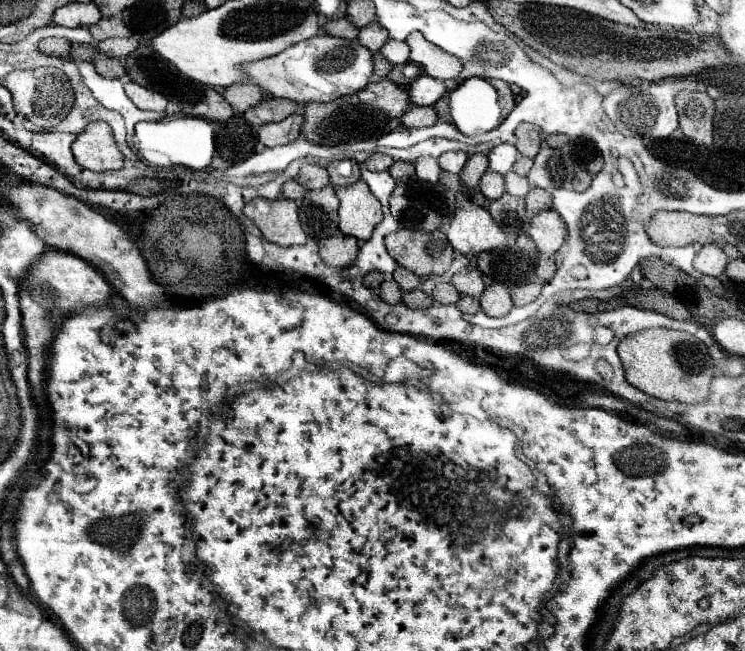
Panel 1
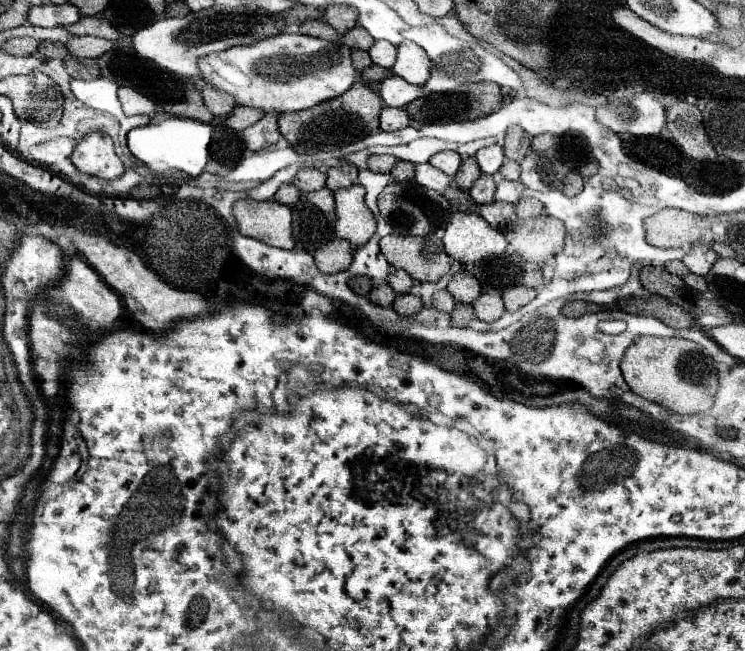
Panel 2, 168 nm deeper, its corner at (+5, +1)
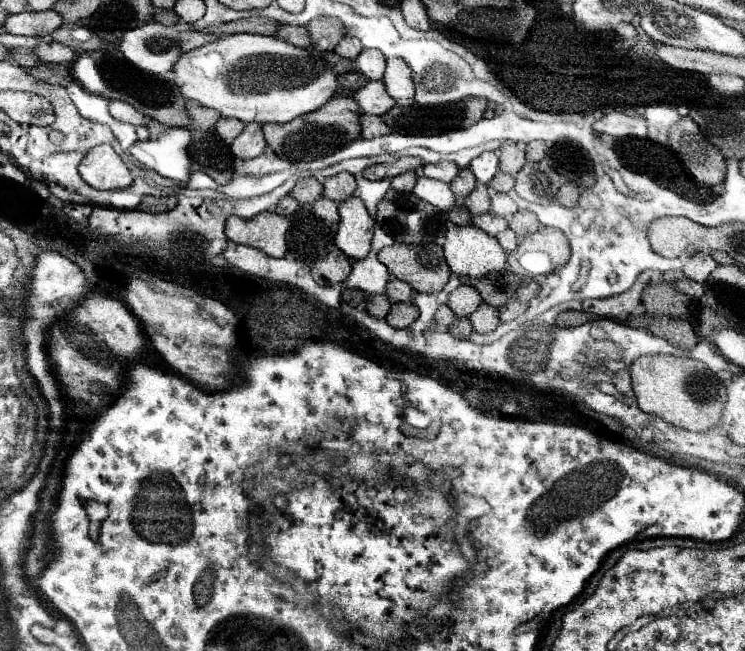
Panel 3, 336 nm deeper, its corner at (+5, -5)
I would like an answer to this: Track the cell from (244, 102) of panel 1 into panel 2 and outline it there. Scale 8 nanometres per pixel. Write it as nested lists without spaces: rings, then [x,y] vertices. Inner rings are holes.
[[[206,86],[202,90],[202,98],[204,98],[204,104],[208,106],[208,110],[214,116],[226,116],[234,108],[234,100],[228,94],[222,94],[220,90],[214,90],[214,86]]]

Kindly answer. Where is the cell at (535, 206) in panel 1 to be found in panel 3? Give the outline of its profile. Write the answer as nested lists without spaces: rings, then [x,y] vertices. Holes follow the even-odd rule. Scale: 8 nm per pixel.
[[[516,212],[512,218],[510,218],[510,228],[516,232],[516,234],[530,234],[534,230],[538,230],[538,220],[536,220],[536,214],[532,212]]]

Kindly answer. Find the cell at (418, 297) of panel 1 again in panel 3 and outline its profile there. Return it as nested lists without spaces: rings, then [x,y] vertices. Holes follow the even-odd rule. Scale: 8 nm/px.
[[[392,304],[386,320],[394,328],[408,328],[418,318],[418,308],[414,304]]]

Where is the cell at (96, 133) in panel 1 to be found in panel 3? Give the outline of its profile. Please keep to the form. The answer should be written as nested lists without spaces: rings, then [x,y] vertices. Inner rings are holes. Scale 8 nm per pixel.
[[[100,144],[92,148],[80,164],[82,178],[92,186],[100,190],[114,190],[114,188],[126,188],[132,184],[130,170],[120,160],[120,156],[114,152],[110,144]]]

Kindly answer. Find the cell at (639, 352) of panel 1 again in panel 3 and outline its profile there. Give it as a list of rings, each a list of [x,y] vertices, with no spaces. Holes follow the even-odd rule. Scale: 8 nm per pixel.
[[[640,356],[630,366],[632,390],[636,394],[638,406],[672,426],[686,428],[690,432],[704,432],[718,424],[722,408],[726,402],[726,388],[714,372],[706,368],[704,362],[674,358],[674,356]]]

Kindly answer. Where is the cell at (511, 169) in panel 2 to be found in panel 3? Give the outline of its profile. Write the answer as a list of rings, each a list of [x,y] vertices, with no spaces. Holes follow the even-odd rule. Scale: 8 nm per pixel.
[[[498,172],[498,174],[490,180],[488,188],[494,190],[494,192],[512,192],[512,190],[514,190],[514,176],[504,174],[504,172]]]

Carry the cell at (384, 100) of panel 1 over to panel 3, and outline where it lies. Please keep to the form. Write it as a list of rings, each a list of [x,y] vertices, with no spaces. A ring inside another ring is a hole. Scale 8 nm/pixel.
[[[336,96],[326,106],[306,116],[298,116],[286,124],[264,124],[264,136],[268,146],[276,152],[276,156],[298,162],[298,160],[316,160],[322,156],[330,156],[336,150],[348,146],[350,142],[360,138],[358,128],[358,104],[354,104],[348,96]]]

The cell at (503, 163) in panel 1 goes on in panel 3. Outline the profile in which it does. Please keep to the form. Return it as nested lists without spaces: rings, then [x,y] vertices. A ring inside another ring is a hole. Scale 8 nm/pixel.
[[[482,152],[480,156],[476,156],[470,162],[470,170],[474,172],[476,180],[484,182],[484,184],[488,184],[494,178],[498,168],[500,168],[500,164],[498,164],[498,156],[494,152]]]

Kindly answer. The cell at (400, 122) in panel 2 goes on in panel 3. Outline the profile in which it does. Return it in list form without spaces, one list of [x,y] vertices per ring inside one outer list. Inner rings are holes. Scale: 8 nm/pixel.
[[[364,114],[364,116],[360,116],[360,124],[362,124],[362,138],[376,138],[376,136],[384,136],[384,134],[392,132],[380,116]]]

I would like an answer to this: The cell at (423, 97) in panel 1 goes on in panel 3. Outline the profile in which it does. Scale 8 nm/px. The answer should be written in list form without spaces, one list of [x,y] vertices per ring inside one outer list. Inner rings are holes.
[[[382,80],[368,82],[364,88],[356,90],[354,100],[360,104],[362,114],[374,114],[374,116],[382,116],[396,106],[396,100],[390,100],[390,96],[386,96],[386,86],[382,84]]]

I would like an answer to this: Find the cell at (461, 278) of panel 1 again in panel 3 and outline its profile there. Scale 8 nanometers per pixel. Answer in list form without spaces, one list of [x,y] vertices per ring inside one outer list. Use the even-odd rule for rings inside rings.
[[[460,284],[448,296],[448,306],[454,310],[456,316],[470,316],[480,304],[482,304],[482,298],[480,298],[478,290],[468,284]]]

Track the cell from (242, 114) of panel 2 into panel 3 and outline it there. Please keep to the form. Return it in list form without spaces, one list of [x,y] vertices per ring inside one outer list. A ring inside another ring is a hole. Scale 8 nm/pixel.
[[[220,118],[216,124],[216,132],[220,134],[220,138],[230,144],[244,128],[246,124],[242,124],[242,120],[230,120],[230,118]]]

